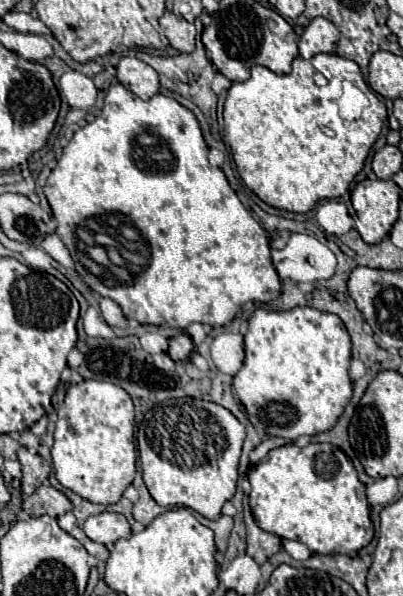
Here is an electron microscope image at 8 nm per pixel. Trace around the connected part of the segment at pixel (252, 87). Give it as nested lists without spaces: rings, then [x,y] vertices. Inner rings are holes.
[[[321,53],[321,55],[315,55],[313,59],[309,60],[297,57],[293,61],[293,71],[289,75],[277,75],[277,73],[273,73],[267,67],[261,67],[261,65],[255,65],[251,71],[253,71],[253,75],[247,81],[231,85],[231,89],[227,93],[227,99],[225,99],[225,111],[223,111],[223,119],[225,119],[223,138],[229,146],[231,153],[235,153],[233,159],[237,163],[237,167],[239,167],[239,175],[245,181],[245,185],[261,201],[265,201],[267,205],[277,207],[277,209],[285,209],[285,211],[293,211],[293,213],[307,213],[307,211],[311,211],[315,207],[317,201],[321,201],[321,199],[335,199],[335,197],[341,197],[343,193],[347,193],[351,181],[363,169],[365,159],[367,159],[373,143],[377,141],[377,137],[381,133],[381,127],[383,127],[383,123],[387,119],[385,103],[381,99],[377,99],[377,95],[365,85],[359,65],[353,63],[351,59],[345,59],[345,57],[339,57],[339,55],[325,55],[325,53]]]

